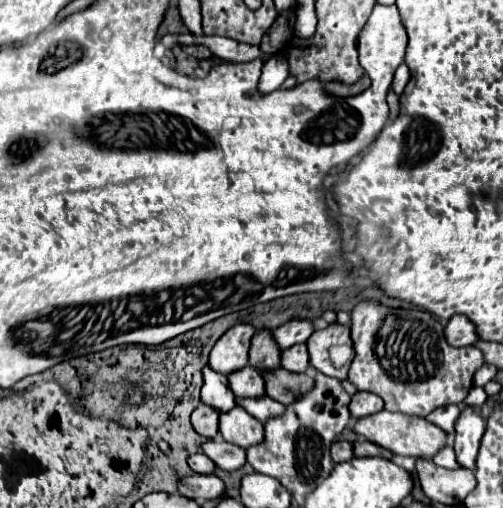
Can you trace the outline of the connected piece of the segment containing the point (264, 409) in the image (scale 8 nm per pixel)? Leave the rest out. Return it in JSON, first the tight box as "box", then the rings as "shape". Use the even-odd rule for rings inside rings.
{"box":[237,395,283,421],"shape":[[[263,395],[263,397],[253,397],[253,399],[247,399],[247,397],[237,397],[237,405],[241,405],[247,413],[251,413],[253,417],[257,417],[259,421],[267,421],[269,417],[275,417],[275,415],[281,415],[283,413],[283,405],[273,401],[271,397]]]}

